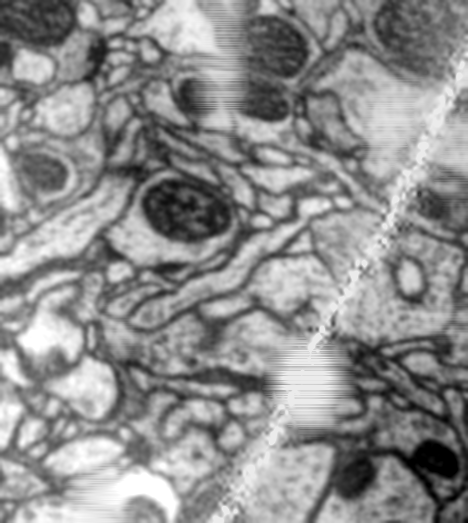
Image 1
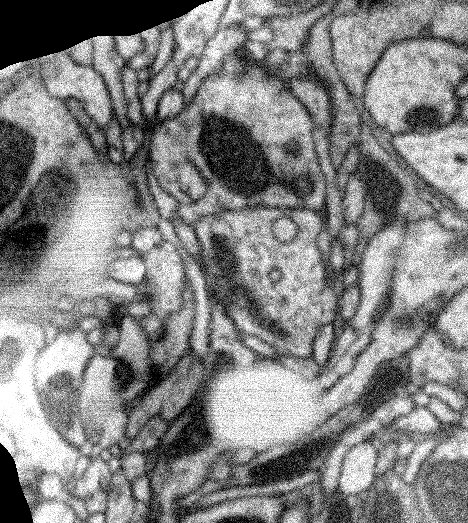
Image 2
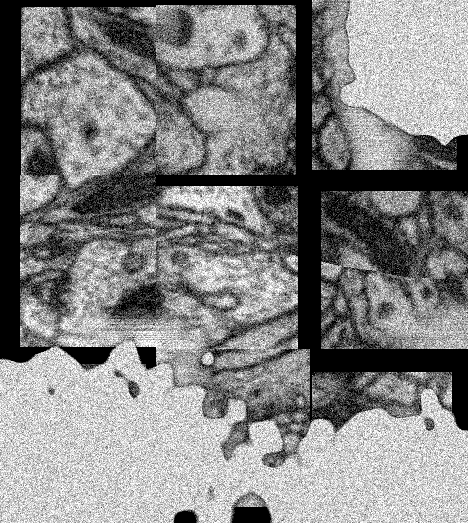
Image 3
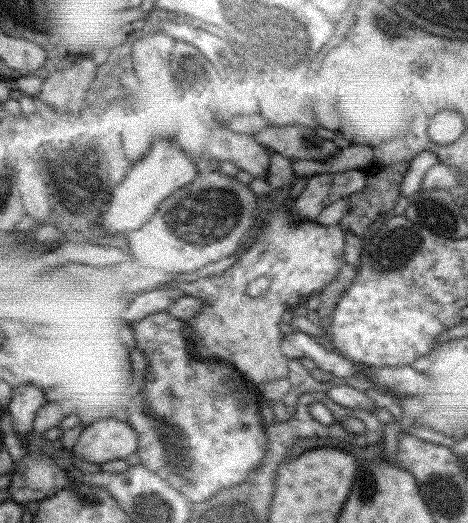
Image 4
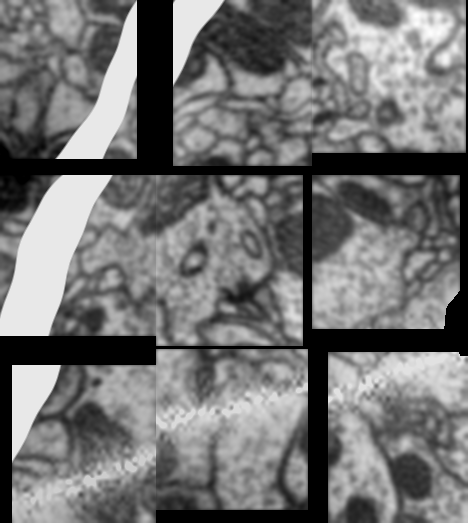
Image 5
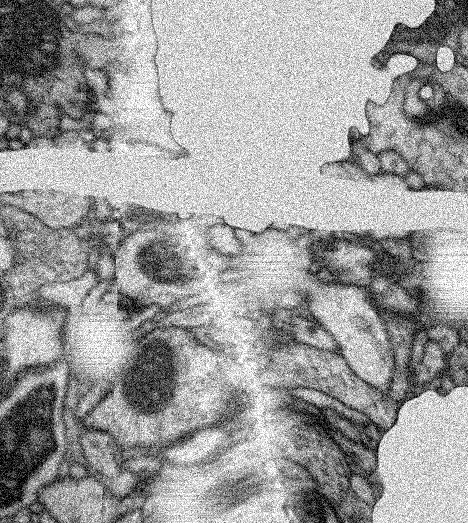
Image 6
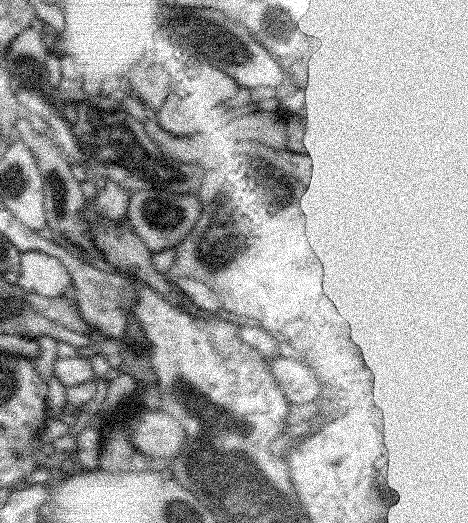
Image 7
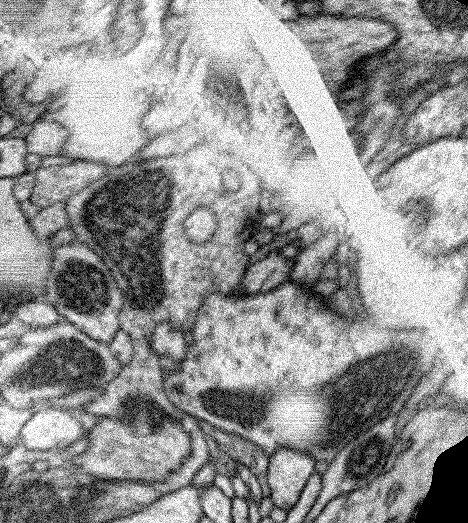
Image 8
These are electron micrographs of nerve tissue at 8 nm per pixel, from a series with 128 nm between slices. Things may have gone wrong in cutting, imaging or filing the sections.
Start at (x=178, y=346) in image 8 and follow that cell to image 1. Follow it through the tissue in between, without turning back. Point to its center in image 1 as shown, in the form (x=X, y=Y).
(x=122, y=306)

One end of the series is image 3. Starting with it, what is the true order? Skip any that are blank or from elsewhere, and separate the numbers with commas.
3, 2, 7, 8, 5, 4, 1, 6

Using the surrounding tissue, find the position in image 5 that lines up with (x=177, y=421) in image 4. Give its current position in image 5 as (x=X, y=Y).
(x=115, y=435)

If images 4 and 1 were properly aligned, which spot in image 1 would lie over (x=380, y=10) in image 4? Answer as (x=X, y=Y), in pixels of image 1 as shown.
(x=360, y=29)

